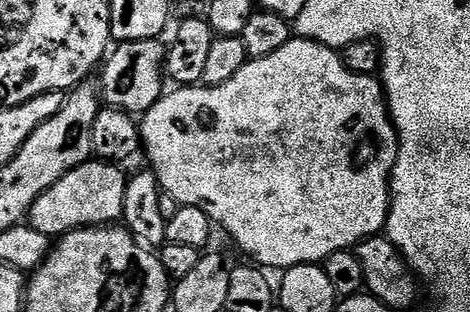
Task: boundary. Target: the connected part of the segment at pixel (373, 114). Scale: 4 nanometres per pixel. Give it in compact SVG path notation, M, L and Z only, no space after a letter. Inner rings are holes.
M292 38L285 46L281 46L281 50L276 50L273 54L269 54L269 58L257 58L256 60L248 59L245 66L241 66L241 70L237 70L237 74L233 74L233 78L229 78L229 82L221 82L217 86L208 88L206 86L179 86L174 90L168 91L162 96L155 105L145 113L141 120L141 148L151 159L149 164L150 171L154 172L160 189L168 197L172 196L179 206L197 206L201 210L205 210L205 214L211 219L212 225L224 228L231 235L231 240L244 252L247 256L252 256L256 265L262 266L264 269L279 268L278 270L286 270L295 268L299 264L319 264L325 258L329 258L329 254L341 252L344 250L354 249L362 240L368 240L370 236L380 235L386 229L387 215L391 209L391 167L397 162L399 155L399 133L395 130L395 123L391 117L391 111L387 109L387 93L383 91L382 83L375 76L366 76L365 74L357 74L353 70L349 70L343 64L342 55L336 49L327 48L323 44L319 44L316 40L305 40L302 38Z

